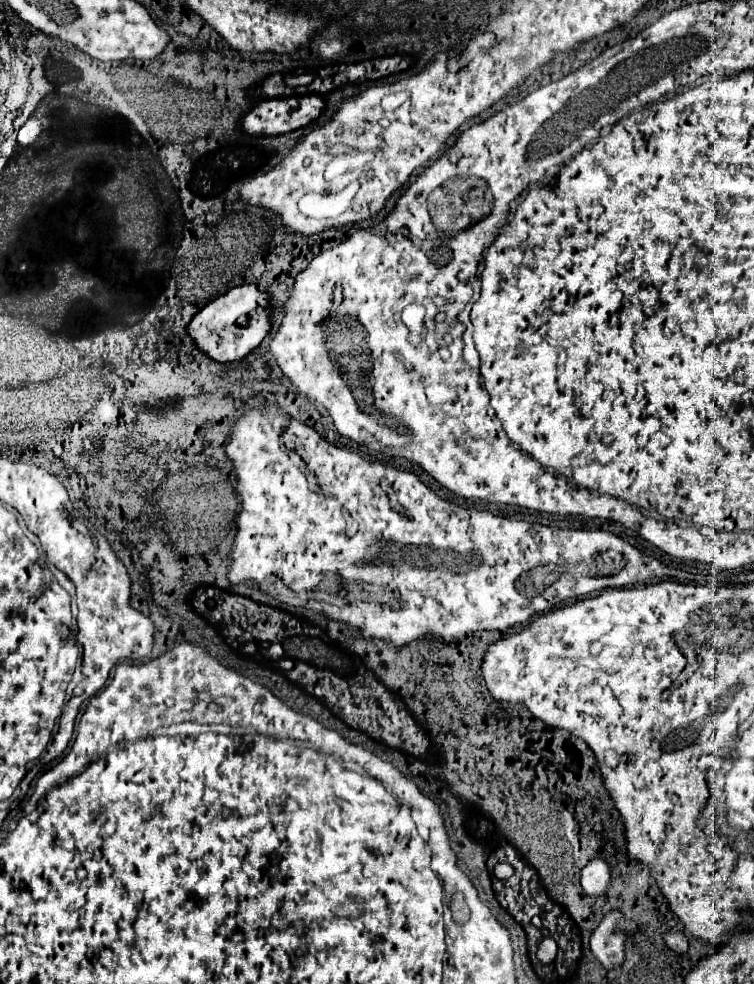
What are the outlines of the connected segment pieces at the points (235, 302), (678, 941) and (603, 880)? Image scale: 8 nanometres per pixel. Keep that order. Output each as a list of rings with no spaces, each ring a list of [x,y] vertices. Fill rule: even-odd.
[[[242,284],[204,306],[190,322],[190,338],[216,362],[234,362],[246,358],[260,342],[270,334],[272,328],[272,298],[268,292],[258,290],[256,284]]]
[[[668,932],[668,934],[664,934],[664,942],[676,954],[684,954],[688,950],[688,938],[682,932]]]
[[[592,858],[580,872],[580,884],[586,894],[602,894],[610,884],[610,864],[604,858]]]

